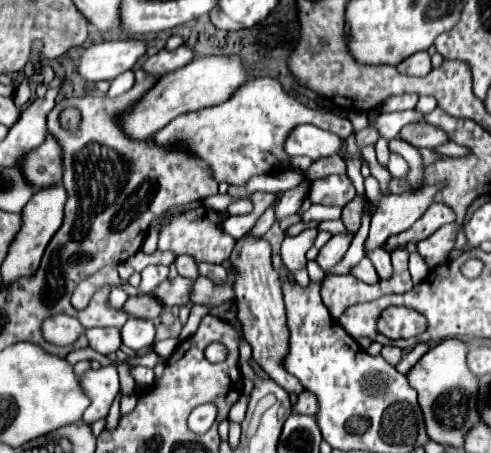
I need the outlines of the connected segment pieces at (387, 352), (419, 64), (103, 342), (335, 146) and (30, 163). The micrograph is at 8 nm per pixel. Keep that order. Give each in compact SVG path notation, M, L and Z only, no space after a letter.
M384 346L382 352L380 352L380 356L382 356L388 364L396 366L396 362L400 362L400 358L402 358L402 350L396 348L396 346Z
M416 52L404 62L400 62L396 68L400 74L406 74L406 76L426 76L432 70L432 64L430 64L428 52Z
M90 328L90 330L86 330L86 338L88 338L92 350L106 354L106 356L114 354L122 344L118 328Z
M312 124L296 126L284 140L284 152L288 156L308 156L312 160L336 154L340 150L340 138L332 132L320 130Z
M48 132L44 144L20 158L18 168L34 190L50 188L62 182L62 150L56 138Z

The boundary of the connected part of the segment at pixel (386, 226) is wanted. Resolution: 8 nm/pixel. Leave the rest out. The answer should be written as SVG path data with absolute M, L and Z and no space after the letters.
M368 176L364 180L364 190L368 200L378 202L378 210L372 216L372 224L370 224L370 234L364 242L364 252L384 246L384 242L390 236L412 226L424 214L424 210L434 202L434 194L436 194L436 188L428 186L418 192L382 196L374 176Z

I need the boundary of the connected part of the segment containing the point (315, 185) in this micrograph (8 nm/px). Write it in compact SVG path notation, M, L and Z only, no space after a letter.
M326 176L312 182L310 188L310 200L312 204L326 204L326 206L340 206L344 208L352 198L356 196L356 190L352 186L352 180L348 176Z

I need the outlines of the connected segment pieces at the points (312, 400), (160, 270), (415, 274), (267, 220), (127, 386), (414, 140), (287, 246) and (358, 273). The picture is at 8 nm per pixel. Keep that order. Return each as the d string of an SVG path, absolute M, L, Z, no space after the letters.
M304 390L298 396L298 402L294 404L294 412L300 412L300 414L316 414L318 412L318 400L316 400L316 396L310 394L308 390Z
M146 266L142 270L142 284L140 284L140 294L150 294L160 282L168 278L168 266Z
M410 252L408 270L410 270L412 278L414 278L414 284L416 284L416 282L420 282L420 280L424 280L424 278L428 276L428 266L426 266L426 262L420 258L420 254L418 254L418 252Z
M276 192L276 200L274 200L274 204L258 218L258 222L254 224L254 228L252 228L252 234L254 236L264 236L268 230L270 230L270 226L274 224L274 220L276 220L276 204L278 204L278 200L280 200L280 192Z
M122 362L118 366L120 392L125 395L130 395L135 392L135 381L130 374L131 366Z
M414 122L414 124L408 124L400 130L400 138L410 142L412 146L416 148L436 148L436 146L442 146L446 142L450 142L448 134L438 128L438 126L432 126L428 122Z
M308 228L294 238L284 238L280 254L282 254L284 266L288 270L298 270L298 268L306 266L306 252L312 248L316 234L318 234L316 228Z
M362 258L362 262L356 266L356 270L352 270L352 274L354 274L358 280L368 282L368 284L374 284L374 282L380 280L378 274L376 274L376 270L374 270L374 266L372 266L372 262L370 262L368 258Z

